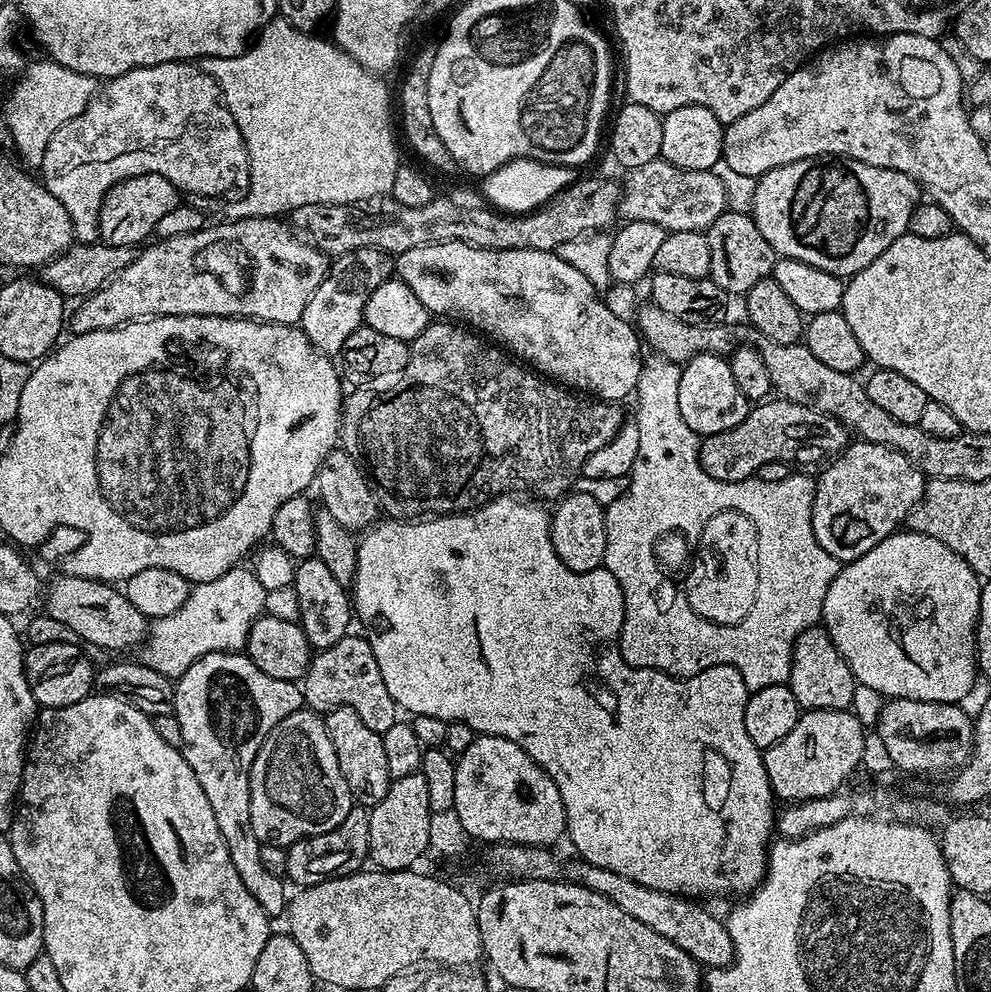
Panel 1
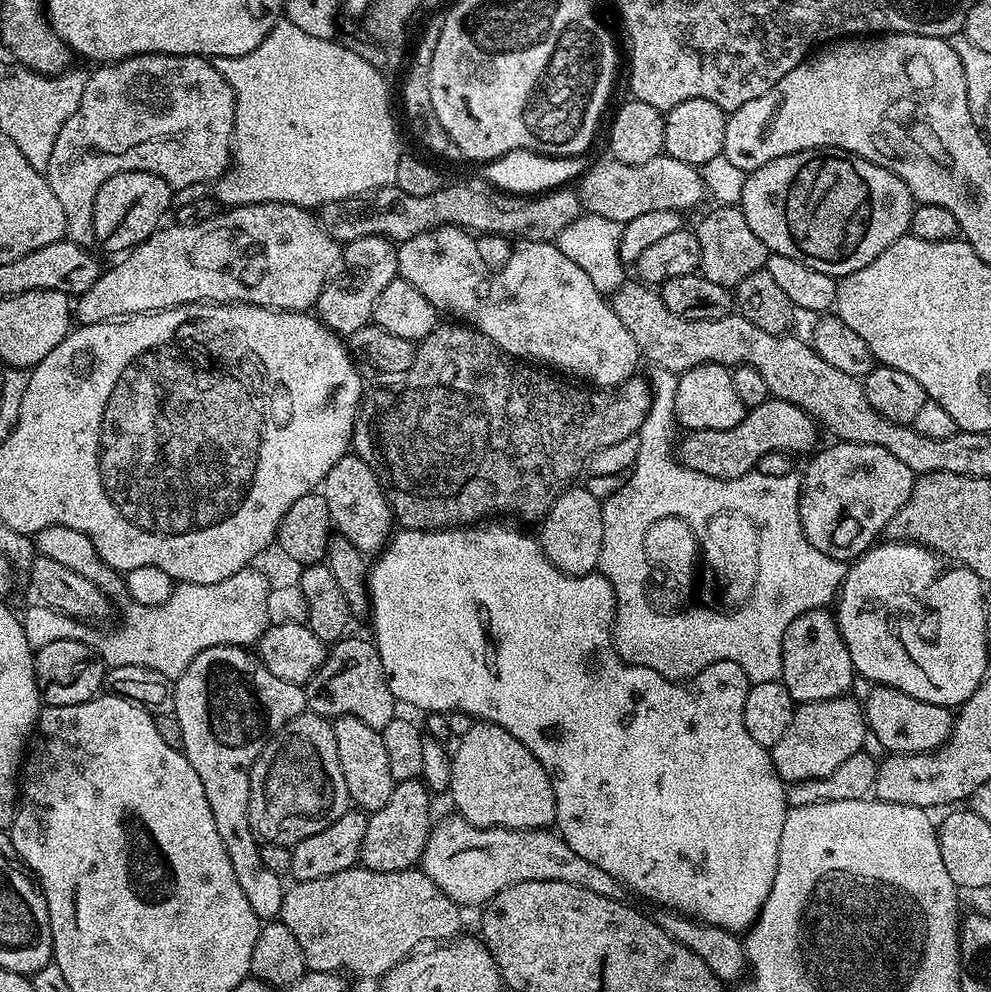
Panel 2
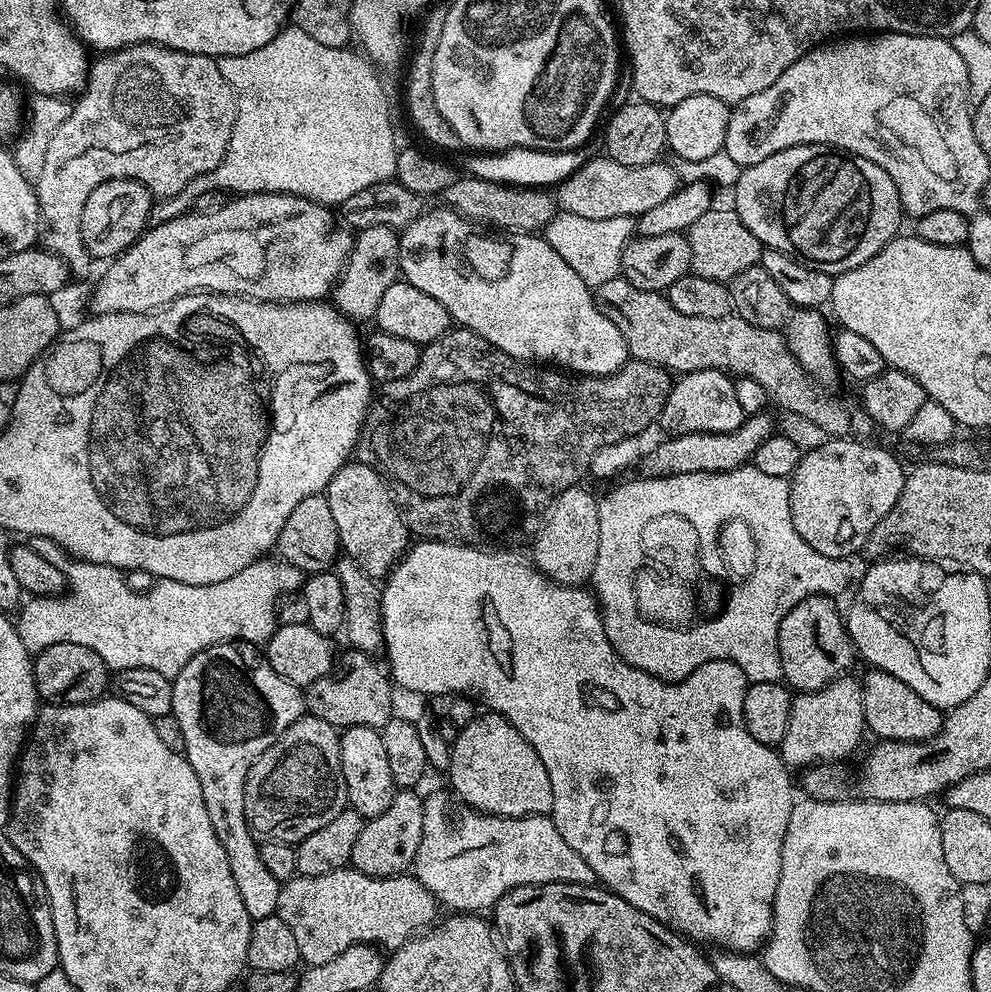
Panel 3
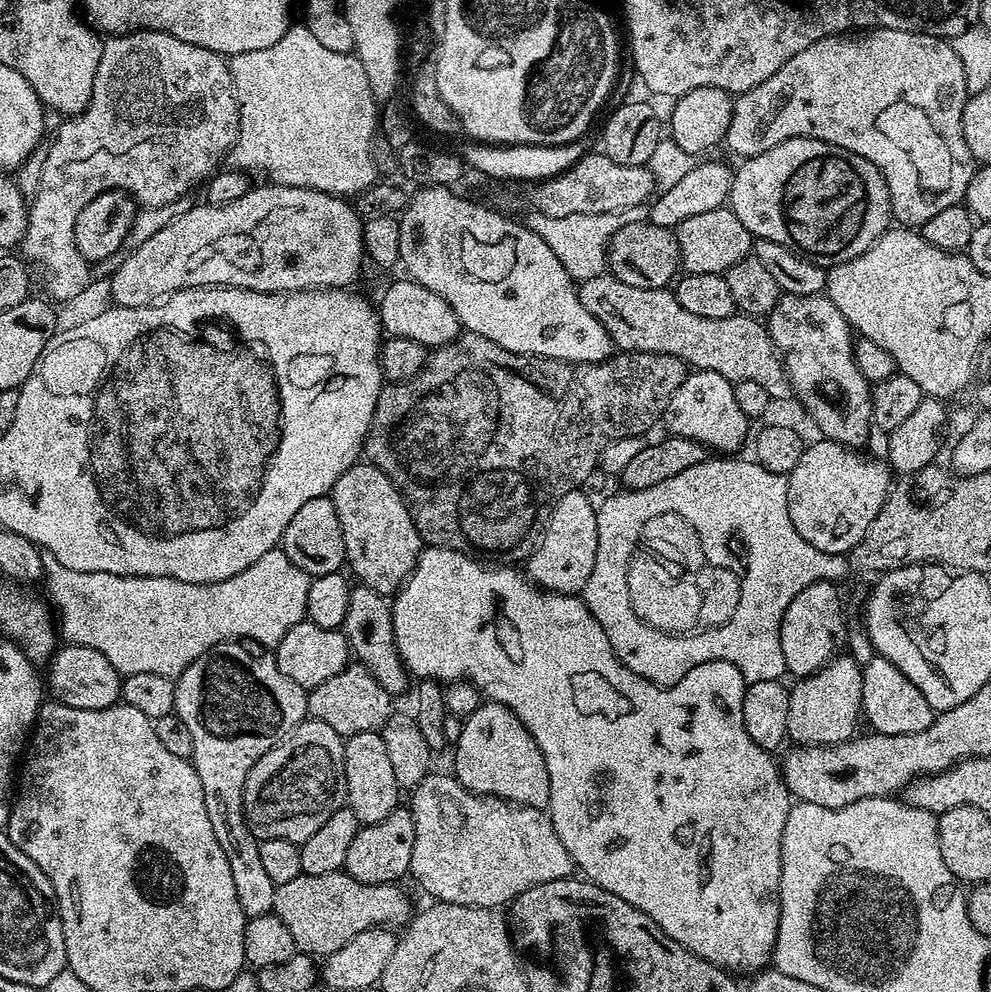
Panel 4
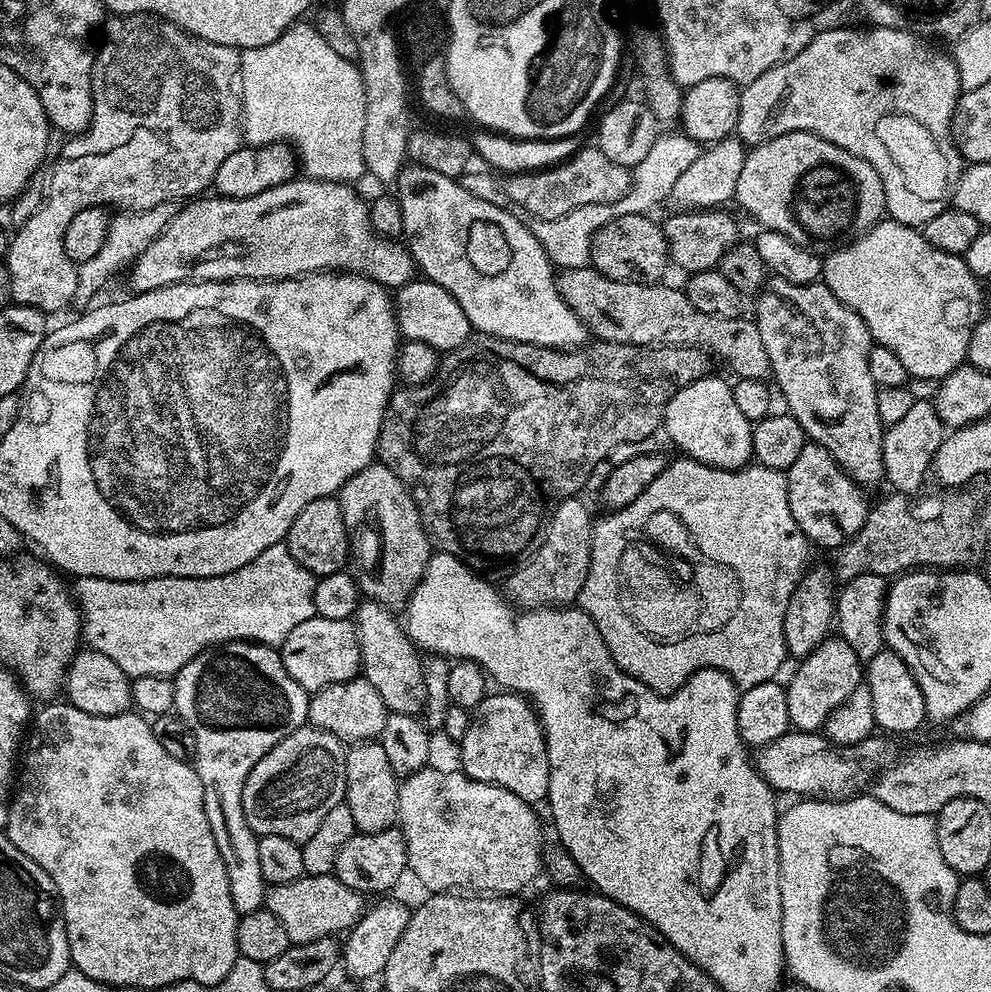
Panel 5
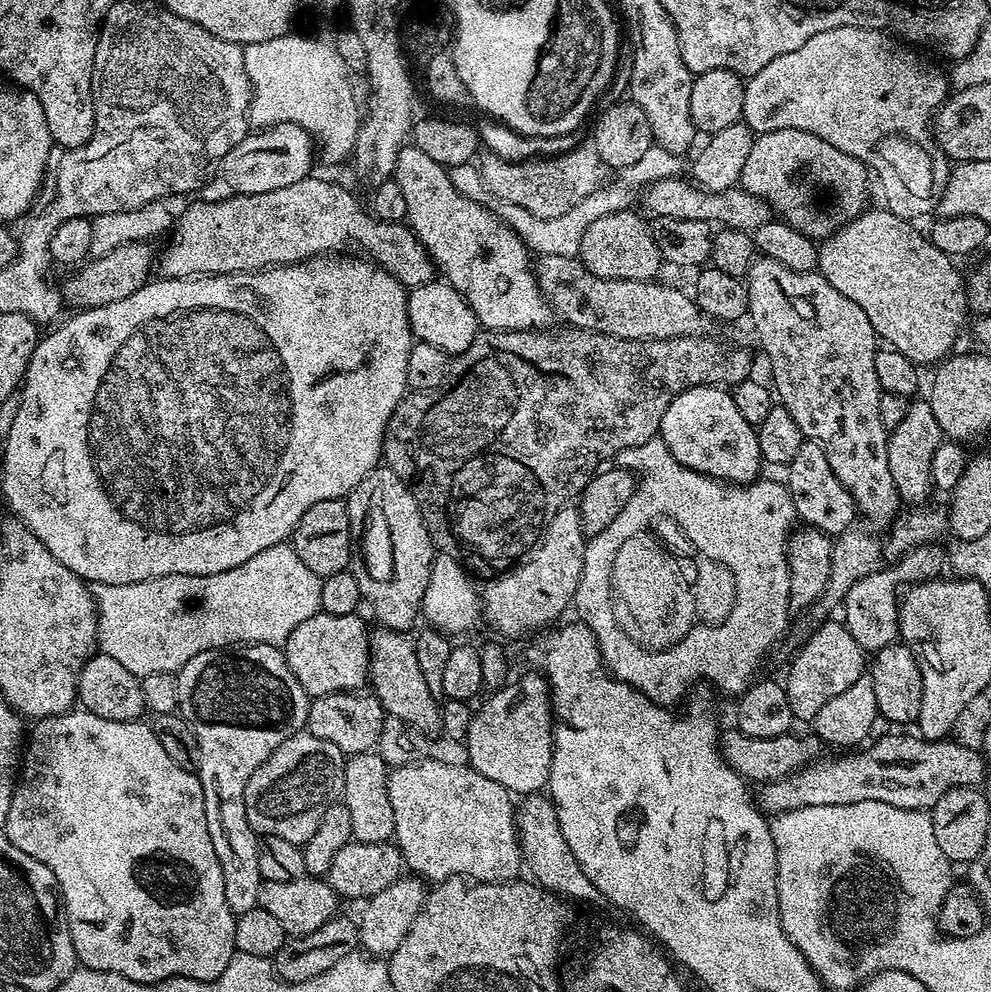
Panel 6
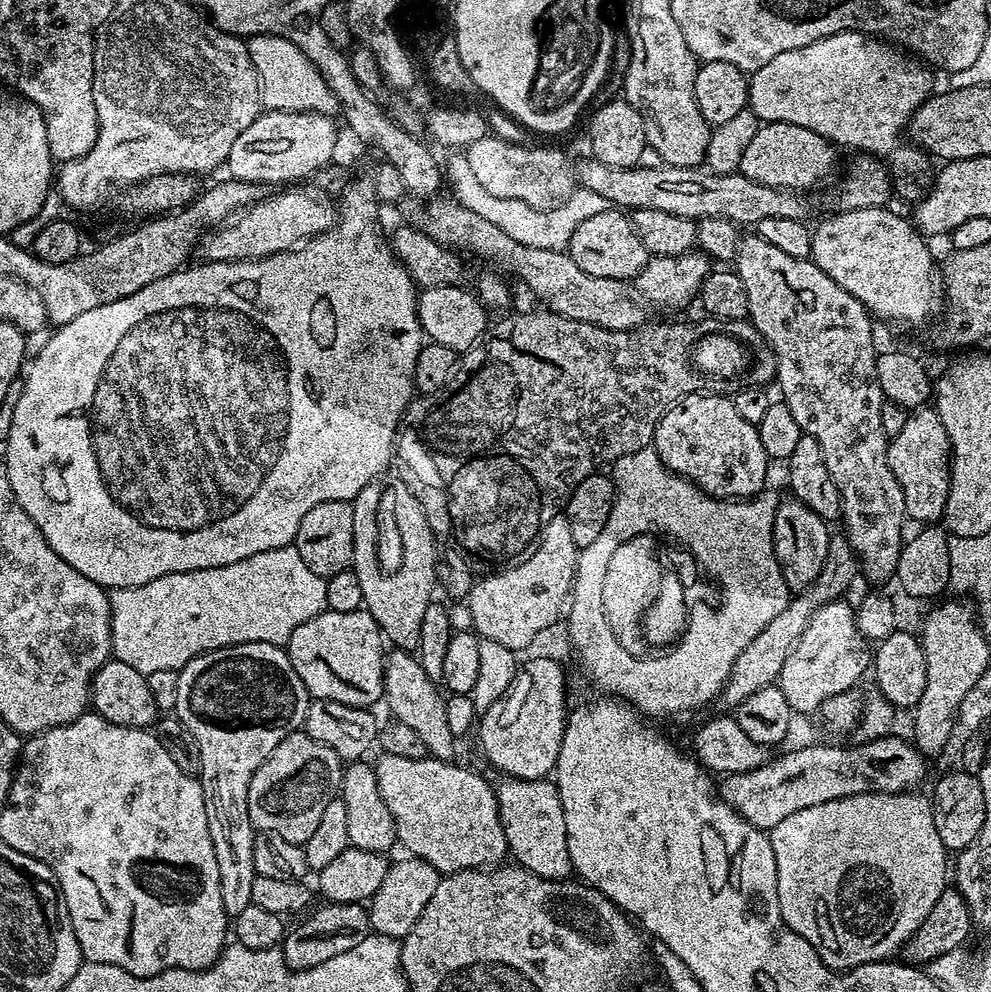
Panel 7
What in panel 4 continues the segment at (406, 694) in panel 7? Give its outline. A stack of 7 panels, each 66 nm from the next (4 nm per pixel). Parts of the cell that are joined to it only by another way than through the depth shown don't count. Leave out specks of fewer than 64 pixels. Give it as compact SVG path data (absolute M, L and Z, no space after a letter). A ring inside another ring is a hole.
M357 583L350 594L350 606L346 606L346 618L342 629L348 639L351 655L358 663L386 690L389 696L399 697L399 692L408 688L410 673L404 667L404 660L398 654L398 646L394 642L394 622L389 597L370 590L370 586Z

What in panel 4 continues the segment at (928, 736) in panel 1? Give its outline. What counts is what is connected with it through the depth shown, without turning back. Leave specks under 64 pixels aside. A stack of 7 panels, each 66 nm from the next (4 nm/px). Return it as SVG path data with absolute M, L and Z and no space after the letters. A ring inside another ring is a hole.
M872 654L867 661L863 661L862 667L862 702L860 711L863 719L868 719L868 728L882 734L914 734L918 730L926 730L934 719L934 709L926 698L922 698L922 690L894 666L886 658Z

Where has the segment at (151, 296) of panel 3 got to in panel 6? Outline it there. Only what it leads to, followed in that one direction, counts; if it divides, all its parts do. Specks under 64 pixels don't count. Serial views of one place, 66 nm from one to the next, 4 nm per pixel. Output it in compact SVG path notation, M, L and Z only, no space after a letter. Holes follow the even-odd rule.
M309 174L305 180L294 182L294 186L282 186L282 190L249 196L232 194L229 197L229 200L204 200L201 204L190 205L181 216L179 213L170 232L172 241L165 246L162 258L158 260L159 271L161 268L165 277L183 280L221 272L258 272L281 264L297 264L314 256L359 250L404 285L405 289L417 288L434 279L432 260L407 223L377 220L365 205L363 208L356 201L354 193L347 192L332 180L319 180L316 174Z

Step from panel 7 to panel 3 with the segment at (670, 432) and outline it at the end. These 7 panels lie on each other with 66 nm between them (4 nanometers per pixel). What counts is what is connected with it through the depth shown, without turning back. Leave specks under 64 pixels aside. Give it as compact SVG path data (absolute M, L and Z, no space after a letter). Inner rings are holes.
M698 370L683 373L673 383L664 408L660 412L658 424L665 433L674 436L695 432L722 434L730 430L738 430L738 426L742 426L745 419L742 406L738 406L734 394L733 377L718 370Z

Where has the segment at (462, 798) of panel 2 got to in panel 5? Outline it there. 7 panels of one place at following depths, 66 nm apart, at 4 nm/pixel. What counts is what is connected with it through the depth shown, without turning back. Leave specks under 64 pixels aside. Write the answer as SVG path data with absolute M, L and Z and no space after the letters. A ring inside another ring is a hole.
M496 690L484 697L484 701L471 709L468 729L458 742L460 748L460 764L465 776L474 778L478 782L497 784L522 798L528 804L536 806L547 801L550 786L550 762L548 761L548 747L544 741L544 727L535 708L525 697L507 690Z

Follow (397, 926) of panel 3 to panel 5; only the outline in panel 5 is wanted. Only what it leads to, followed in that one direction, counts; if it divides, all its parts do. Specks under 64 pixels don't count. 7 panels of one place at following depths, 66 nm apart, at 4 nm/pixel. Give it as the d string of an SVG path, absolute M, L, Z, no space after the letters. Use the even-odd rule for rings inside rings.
M335 874L298 877L294 882L273 884L264 893L264 908L286 929L289 945L318 942L318 938L339 937L347 933L365 911L361 893L342 886Z

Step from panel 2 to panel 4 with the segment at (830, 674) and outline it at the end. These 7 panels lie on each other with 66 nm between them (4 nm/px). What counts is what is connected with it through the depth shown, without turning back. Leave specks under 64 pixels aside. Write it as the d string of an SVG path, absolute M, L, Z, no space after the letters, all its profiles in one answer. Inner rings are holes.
M819 580L806 586L786 606L780 623L780 641L782 658L787 675L792 678L813 676L822 666L826 666L841 651L848 628L844 625L844 604L840 601L840 592L830 580Z

